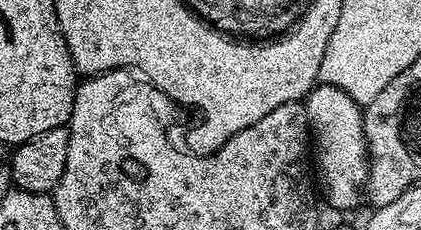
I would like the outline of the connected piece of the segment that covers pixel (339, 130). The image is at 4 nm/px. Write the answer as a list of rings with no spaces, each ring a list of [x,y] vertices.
[[[325,84],[315,85],[314,89],[306,95],[304,99],[304,105],[306,107],[306,120],[308,123],[308,134],[312,139],[312,166],[316,171],[316,182],[322,185],[322,190],[326,193],[326,202],[330,206],[335,206],[338,210],[350,210],[358,202],[358,194],[360,198],[360,191],[363,189],[366,181],[366,172],[368,169],[368,155],[366,153],[366,134],[362,131],[362,110],[358,103],[354,102],[350,96],[345,94],[340,88],[335,86],[327,86]]]

